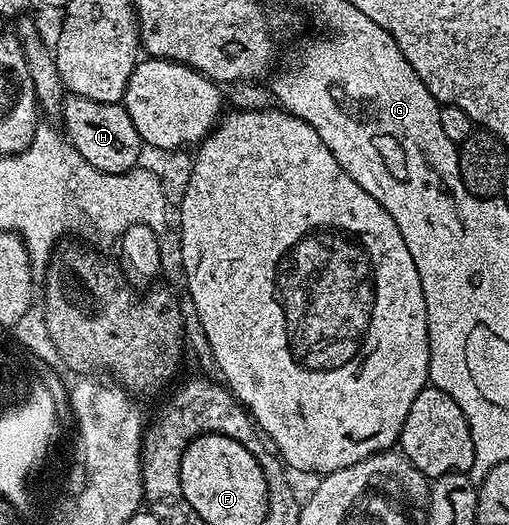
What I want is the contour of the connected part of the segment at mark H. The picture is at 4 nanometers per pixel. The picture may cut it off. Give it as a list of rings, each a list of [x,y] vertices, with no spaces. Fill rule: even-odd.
[[[70,96],[62,106],[60,121],[66,125],[64,134],[70,145],[76,152],[80,152],[80,156],[84,156],[84,160],[88,160],[88,164],[92,164],[92,168],[96,168],[99,174],[126,174],[139,165],[138,157],[141,156],[142,150],[144,151],[144,143],[136,132],[136,124],[132,124],[125,106],[116,102],[97,102]]]

